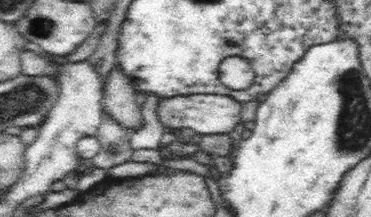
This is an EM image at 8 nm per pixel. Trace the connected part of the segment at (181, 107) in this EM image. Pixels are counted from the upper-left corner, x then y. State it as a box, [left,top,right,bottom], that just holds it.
[156,95,241,136]

